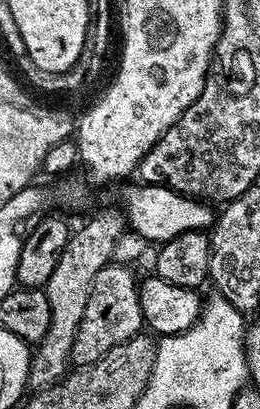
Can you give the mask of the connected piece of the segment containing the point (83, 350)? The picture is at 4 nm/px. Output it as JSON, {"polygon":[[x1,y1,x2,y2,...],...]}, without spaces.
{"polygon":[[115,262,98,270,98,278,94,278,94,286,90,286,86,314,78,326,72,347,72,360,77,365,98,362,114,346,126,342,131,336,141,335,145,322,140,305,140,284,132,271,131,267]]}

